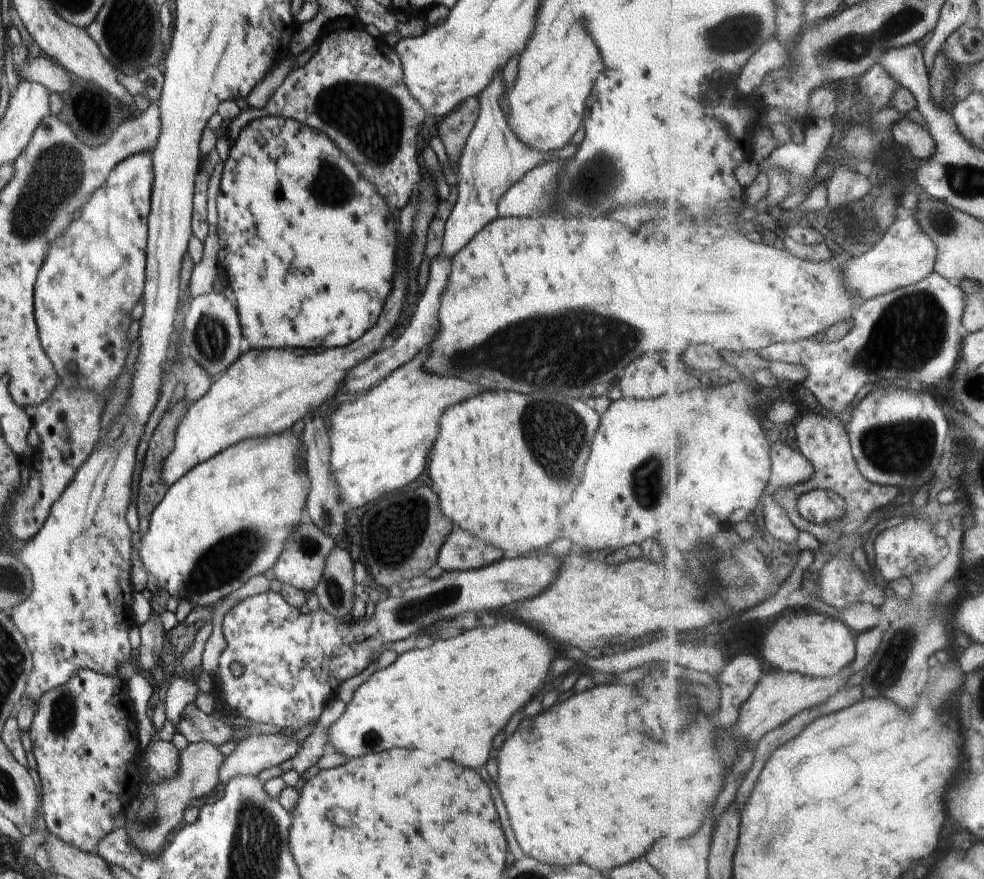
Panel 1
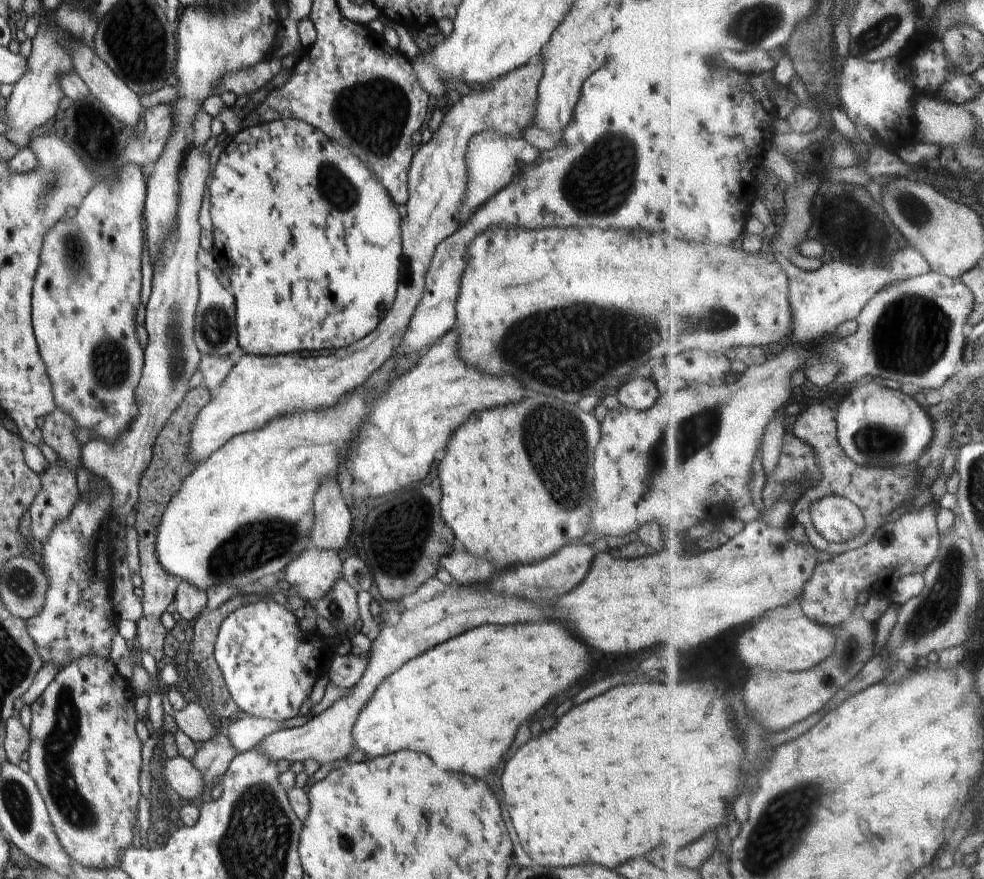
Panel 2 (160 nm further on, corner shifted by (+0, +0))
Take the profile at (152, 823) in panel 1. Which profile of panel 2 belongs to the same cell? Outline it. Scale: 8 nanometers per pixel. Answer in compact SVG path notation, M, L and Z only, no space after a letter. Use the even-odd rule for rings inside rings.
M221 730L203 744L190 762L202 774L205 785L208 785L212 781L217 782L218 776L223 776L236 755L237 750L229 736Z

